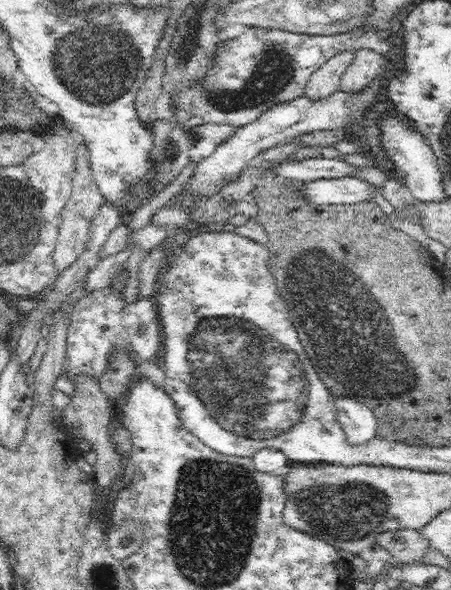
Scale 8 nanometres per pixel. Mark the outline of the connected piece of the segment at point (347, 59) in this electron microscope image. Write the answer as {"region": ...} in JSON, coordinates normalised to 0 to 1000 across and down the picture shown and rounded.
{"region":[[[756,85],[732,98],[707,119],[692,124],[683,136],[674,161],[687,168],[705,169],[732,163],[743,153],[754,151],[754,139],[763,120],[783,108],[785,86]]]}

